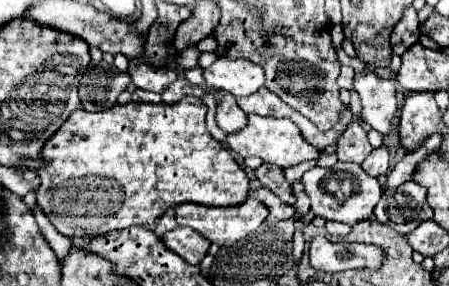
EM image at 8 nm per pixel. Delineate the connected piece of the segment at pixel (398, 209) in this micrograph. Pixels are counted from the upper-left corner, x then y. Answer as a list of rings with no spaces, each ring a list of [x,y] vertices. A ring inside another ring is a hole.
[[[407,181],[395,189],[387,189],[383,191],[379,205],[375,207],[375,217],[389,229],[405,235],[421,221],[431,219],[427,193],[423,193],[423,187],[415,181]]]

